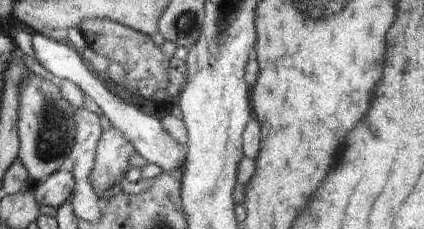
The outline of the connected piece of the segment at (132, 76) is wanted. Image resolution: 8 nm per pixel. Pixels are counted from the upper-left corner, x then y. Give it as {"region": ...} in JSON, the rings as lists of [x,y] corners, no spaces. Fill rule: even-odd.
{"region":[[[85,19],[80,25],[88,47],[109,59],[110,63],[119,63],[125,69],[127,87],[132,93],[149,98],[158,90],[167,89],[169,83],[170,58],[163,53],[161,46],[155,44],[152,37],[143,32],[125,27],[111,19]]]}

